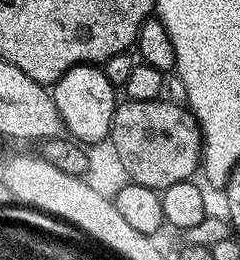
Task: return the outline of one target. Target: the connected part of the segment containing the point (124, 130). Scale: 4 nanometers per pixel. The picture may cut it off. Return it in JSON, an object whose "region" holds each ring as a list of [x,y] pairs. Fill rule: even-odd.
{"region":[[[168,97],[150,101],[125,98],[117,102],[110,140],[122,157],[131,182],[162,193],[170,185],[189,182],[195,176],[192,174],[201,170],[204,138],[196,116],[180,103],[171,103]]]}

